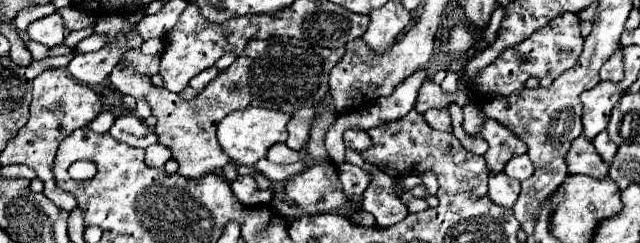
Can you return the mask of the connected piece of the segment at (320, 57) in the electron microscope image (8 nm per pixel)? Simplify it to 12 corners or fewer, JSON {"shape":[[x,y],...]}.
{"shape":[[253,38],[193,102],[119,64],[179,174],[229,162],[217,124],[261,106],[319,104],[345,46]]}

